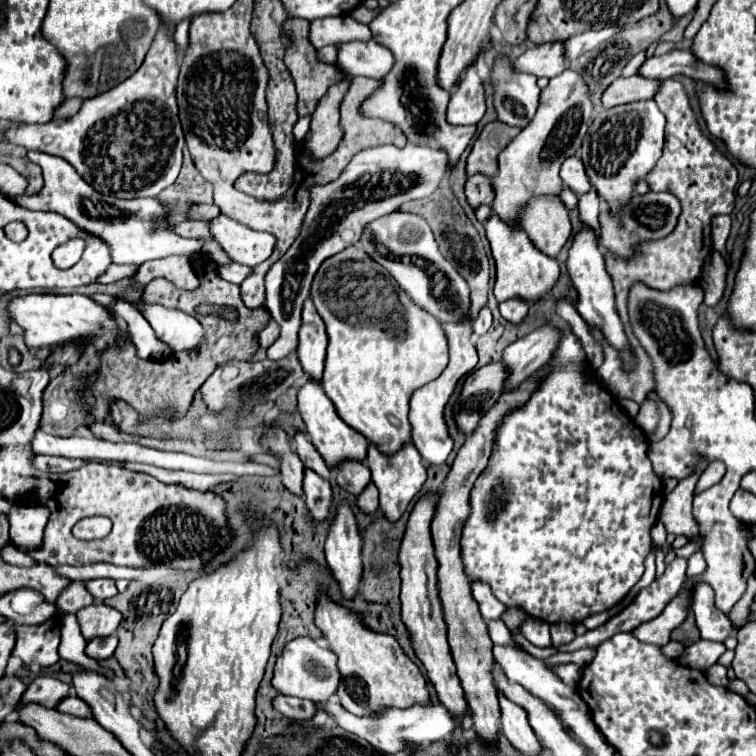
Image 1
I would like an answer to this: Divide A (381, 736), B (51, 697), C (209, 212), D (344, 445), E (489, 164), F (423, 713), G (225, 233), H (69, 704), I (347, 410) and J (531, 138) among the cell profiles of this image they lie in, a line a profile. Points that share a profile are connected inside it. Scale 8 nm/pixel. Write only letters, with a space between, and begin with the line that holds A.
A F
B
C
D
E
G
H
I
J

